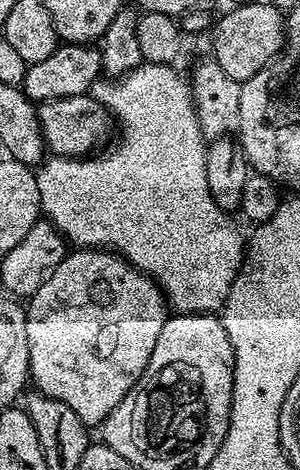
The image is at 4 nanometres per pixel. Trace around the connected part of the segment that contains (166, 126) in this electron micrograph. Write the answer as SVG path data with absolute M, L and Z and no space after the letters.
M144 62L126 74L113 77L111 80L98 80L92 85L90 91L92 97L97 98L108 109L108 113L112 115L115 125L118 127L118 134L120 130L120 143L113 150L105 149L95 156L83 158L49 157L35 171L38 190L41 193L41 211L43 217L51 222L56 231L64 235L73 247L107 250L118 254L121 258L125 258L131 266L141 270L143 274L151 276L164 291L164 297L173 311L181 314L216 314L223 311L226 296L230 296L230 288L237 276L240 275L240 265L244 262L246 253L246 238L245 235L244 238L240 235L239 228L232 223L233 215L229 211L218 208L218 204L214 204L214 196L210 196L210 184L206 184L206 139L201 133L196 109L193 106L189 79L185 75L183 78L175 70L176 68L172 64L163 66L157 62Z

